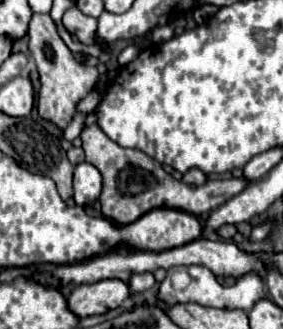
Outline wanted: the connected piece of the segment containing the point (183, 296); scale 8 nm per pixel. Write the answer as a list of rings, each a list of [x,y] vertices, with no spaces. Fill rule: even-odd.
[[[181,265],[181,267],[171,267],[167,269],[167,277],[165,281],[161,283],[161,289],[159,289],[159,297],[171,305],[175,303],[199,303],[199,305],[207,305],[207,307],[221,307],[221,309],[243,309],[243,311],[251,311],[253,305],[261,299],[267,297],[267,291],[265,291],[265,283],[263,283],[263,277],[259,273],[245,273],[243,277],[237,279],[237,283],[233,287],[223,287],[219,285],[219,281],[215,279],[215,275],[203,267],[203,265]],[[175,271],[187,271],[189,277],[191,277],[191,283],[183,289],[183,291],[175,291],[171,287],[171,277]]]

